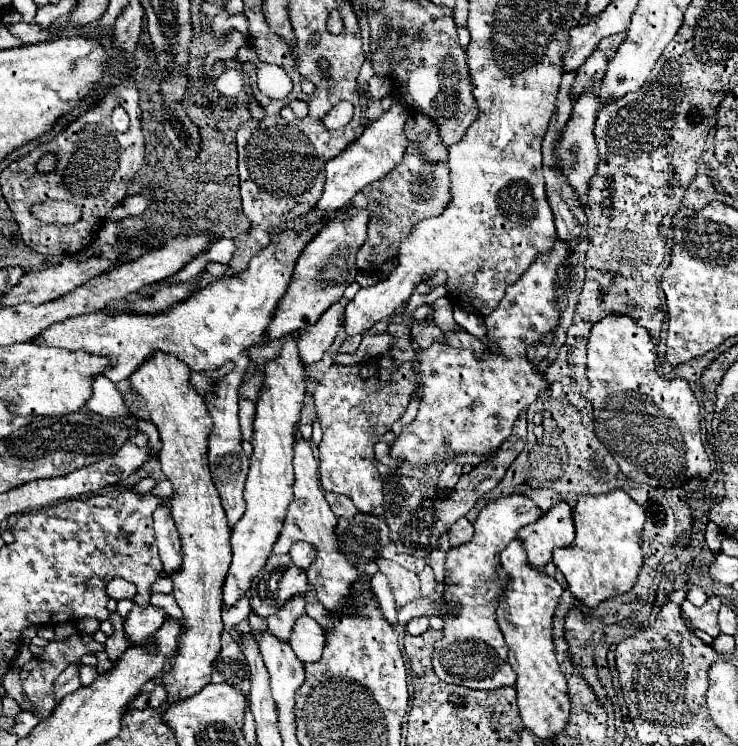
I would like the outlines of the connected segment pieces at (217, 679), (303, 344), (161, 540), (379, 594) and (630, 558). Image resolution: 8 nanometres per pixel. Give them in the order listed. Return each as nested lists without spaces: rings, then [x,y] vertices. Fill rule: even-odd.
[[[222,631],[222,651],[218,653],[212,665],[212,683],[228,683],[244,695],[248,695],[250,691],[250,673],[246,657],[228,631]]]
[[[340,299],[314,325],[308,325],[308,329],[304,327],[298,333],[296,347],[298,347],[298,353],[300,353],[300,361],[304,365],[312,365],[312,363],[320,361],[324,351],[332,345],[332,341],[338,333],[338,327],[344,321],[346,303],[348,303],[346,299]]]
[[[160,503],[158,509],[154,511],[154,531],[164,573],[172,573],[172,569],[178,569],[182,561],[182,541],[172,519],[170,507],[166,503]]]
[[[376,573],[372,577],[372,589],[376,593],[376,599],[380,601],[380,607],[382,607],[382,613],[386,617],[386,621],[390,621],[392,625],[396,625],[396,601],[394,601],[394,593],[392,593],[392,587],[390,587],[390,581],[388,577],[384,577],[384,573]]]
[[[622,489],[604,493],[604,495],[580,495],[574,507],[574,525],[576,525],[576,539],[572,545],[554,551],[554,565],[562,571],[564,579],[568,581],[570,593],[584,603],[586,607],[596,607],[598,603],[624,595],[634,587],[636,575],[642,567],[642,547],[640,535],[644,529],[644,509]]]

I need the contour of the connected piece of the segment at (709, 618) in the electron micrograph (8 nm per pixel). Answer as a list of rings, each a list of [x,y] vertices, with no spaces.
[[[712,595],[708,597],[708,601],[702,605],[702,607],[694,607],[688,599],[682,603],[682,613],[686,615],[686,619],[696,627],[696,629],[702,629],[706,631],[708,635],[712,637],[718,637],[720,635],[720,629],[718,629],[718,623],[716,623],[716,615],[718,615],[718,609],[720,609],[722,601],[720,597]]]

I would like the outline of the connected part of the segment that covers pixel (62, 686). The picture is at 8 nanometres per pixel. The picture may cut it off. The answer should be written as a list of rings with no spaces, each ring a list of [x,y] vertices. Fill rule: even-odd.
[[[72,663],[72,665],[68,665],[68,669],[56,679],[56,699],[60,701],[62,697],[66,697],[68,693],[72,693],[72,691],[76,691],[82,683],[80,683],[80,667],[82,667],[82,663]]]

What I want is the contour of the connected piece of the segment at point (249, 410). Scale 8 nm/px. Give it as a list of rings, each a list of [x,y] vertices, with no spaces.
[[[240,401],[240,425],[242,425],[244,441],[252,439],[252,433],[254,433],[254,413],[256,413],[256,405],[252,401]]]

